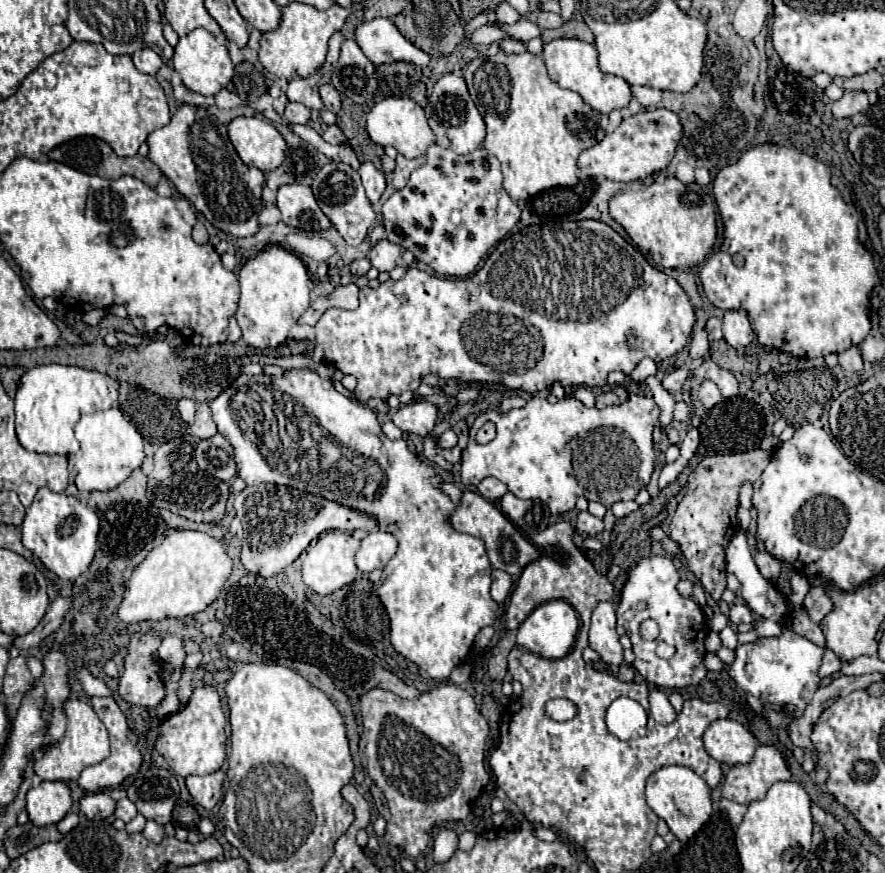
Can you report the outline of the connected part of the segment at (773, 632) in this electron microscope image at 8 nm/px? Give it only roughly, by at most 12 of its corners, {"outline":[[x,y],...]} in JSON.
{"outline":[[771,620],[757,622],[759,636],[781,636],[781,626]]}

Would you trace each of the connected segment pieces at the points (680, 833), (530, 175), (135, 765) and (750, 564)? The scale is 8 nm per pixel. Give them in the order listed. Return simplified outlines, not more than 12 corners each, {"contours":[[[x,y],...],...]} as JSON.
{"contours":[[[691,768],[647,780],[649,808],[681,844],[713,814],[709,786]],[[539,54],[465,66],[513,200],[575,186],[607,116]],[[113,696],[91,698],[111,754],[81,772],[87,792],[117,788],[143,762]],[[749,536],[731,538],[727,572],[739,578],[741,596],[752,612],[789,625],[787,600],[759,574]]]}

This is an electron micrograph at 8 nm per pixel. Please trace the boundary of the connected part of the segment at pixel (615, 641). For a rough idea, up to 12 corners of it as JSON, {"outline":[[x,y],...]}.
{"outline":[[613,602],[591,616],[589,646],[603,662],[623,660]]}

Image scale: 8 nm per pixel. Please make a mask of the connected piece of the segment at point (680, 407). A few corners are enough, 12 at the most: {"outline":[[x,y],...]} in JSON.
{"outline":[[677,402],[673,422],[691,418],[691,402]]}

